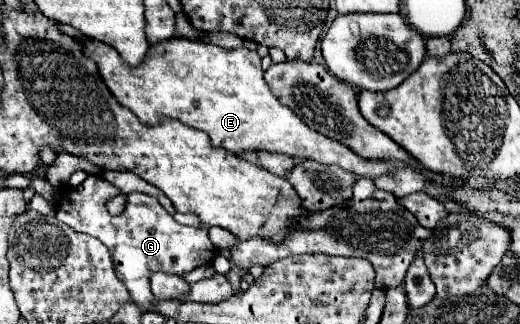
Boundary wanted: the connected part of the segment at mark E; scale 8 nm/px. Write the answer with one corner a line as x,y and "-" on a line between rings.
168,39
150,47
148,57
138,67
128,67
110,45
98,41
84,43
84,53
100,63
100,75
118,97
120,105
128,107
146,125
156,125
160,117
166,115
206,131
212,145
224,147
230,153
264,149
290,157
314,159
322,165
338,165
356,177
378,177
396,171
396,161
364,159
344,143
308,129
290,107
276,101
264,81
260,55
246,47
222,49
212,43

